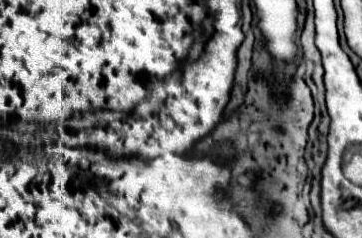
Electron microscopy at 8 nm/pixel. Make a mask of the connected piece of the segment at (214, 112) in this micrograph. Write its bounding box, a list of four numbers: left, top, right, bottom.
[80,33,242,159]

